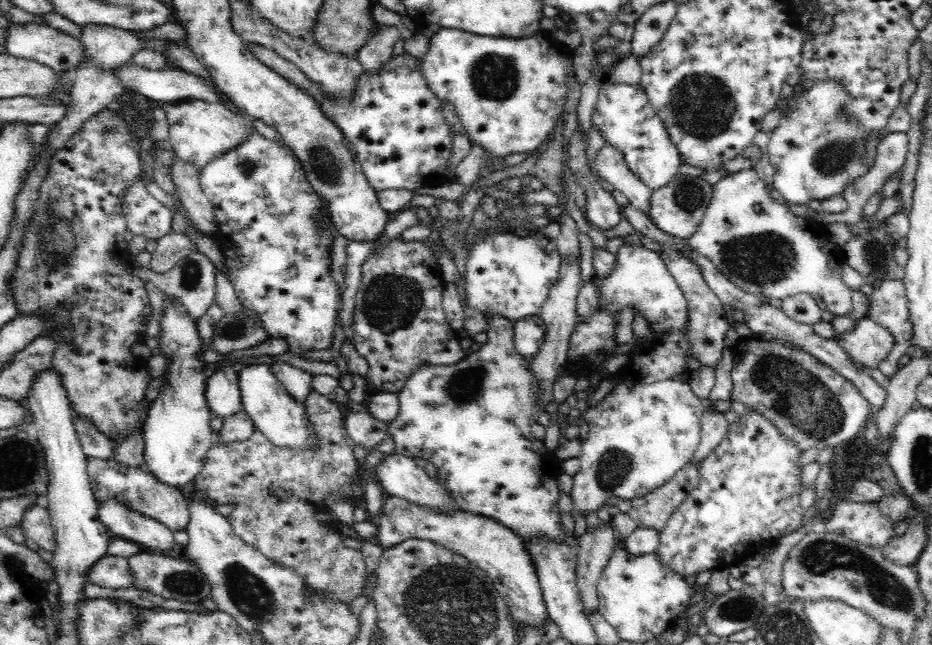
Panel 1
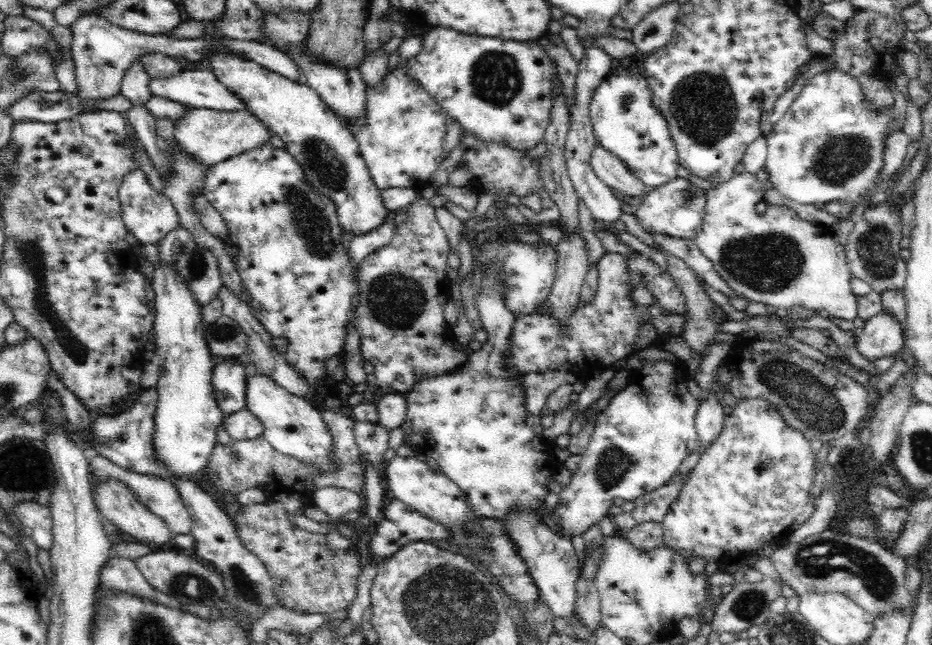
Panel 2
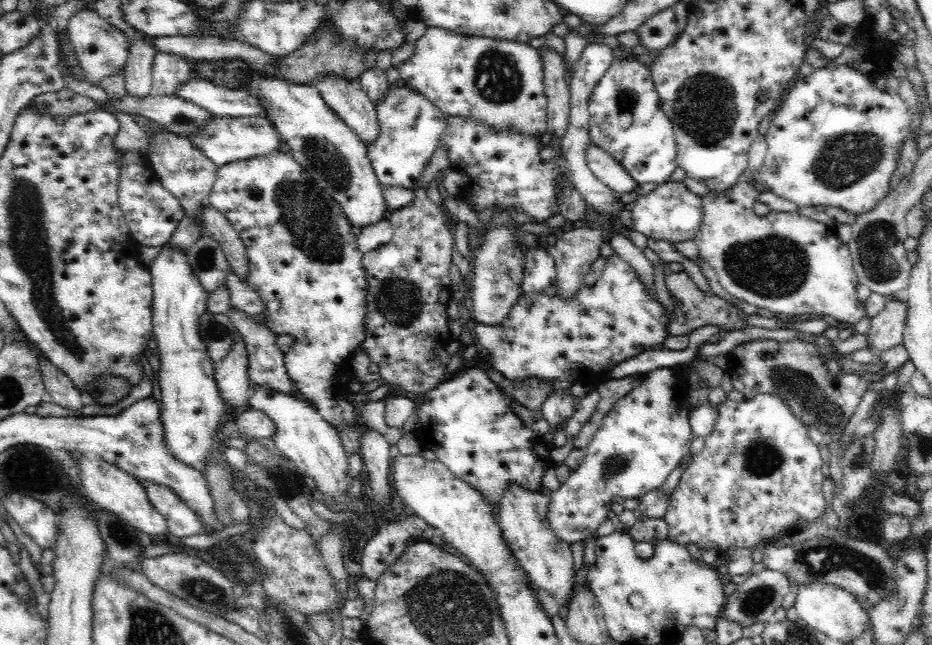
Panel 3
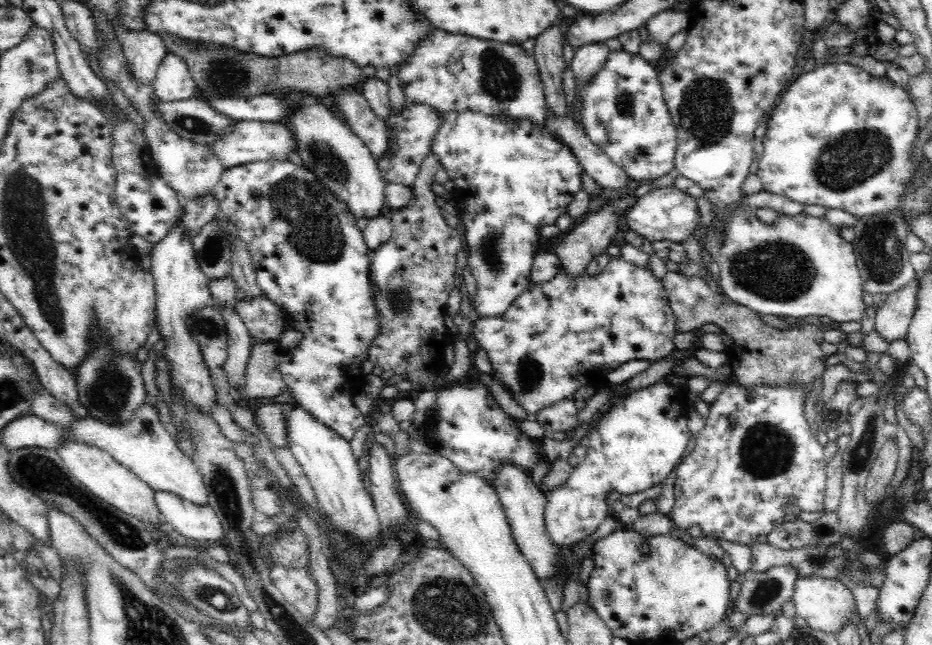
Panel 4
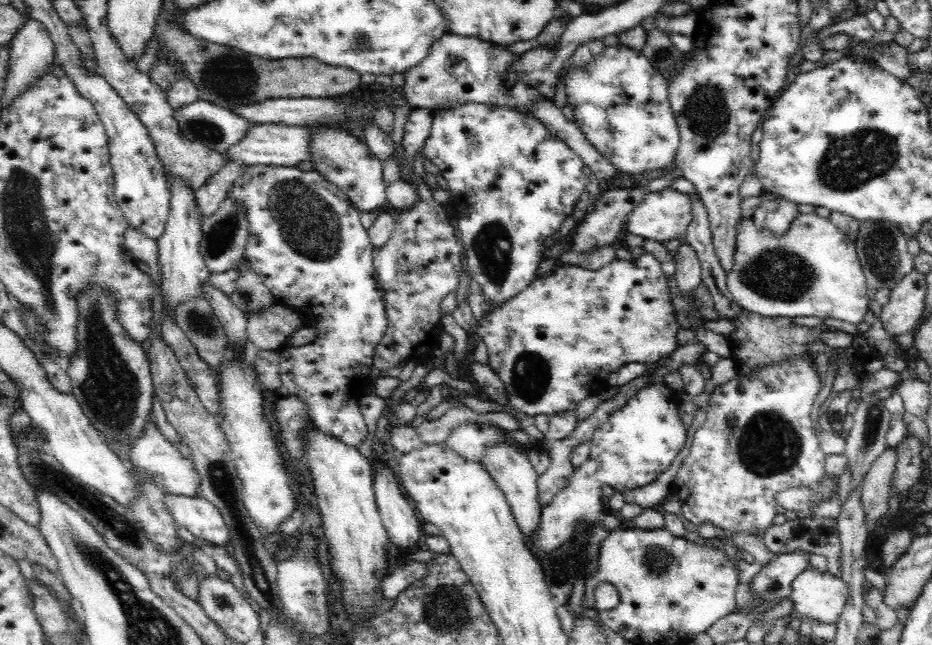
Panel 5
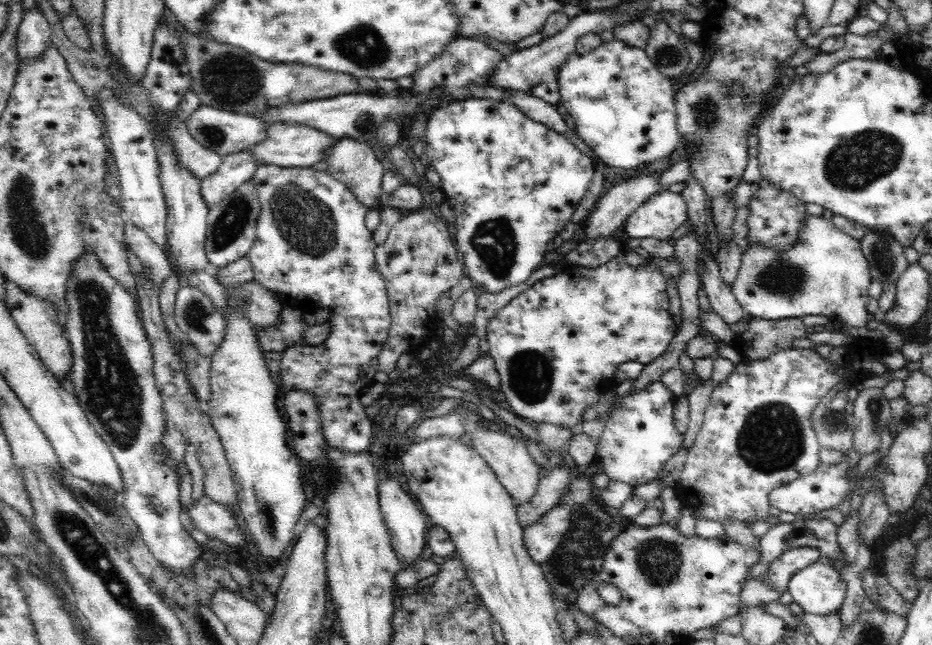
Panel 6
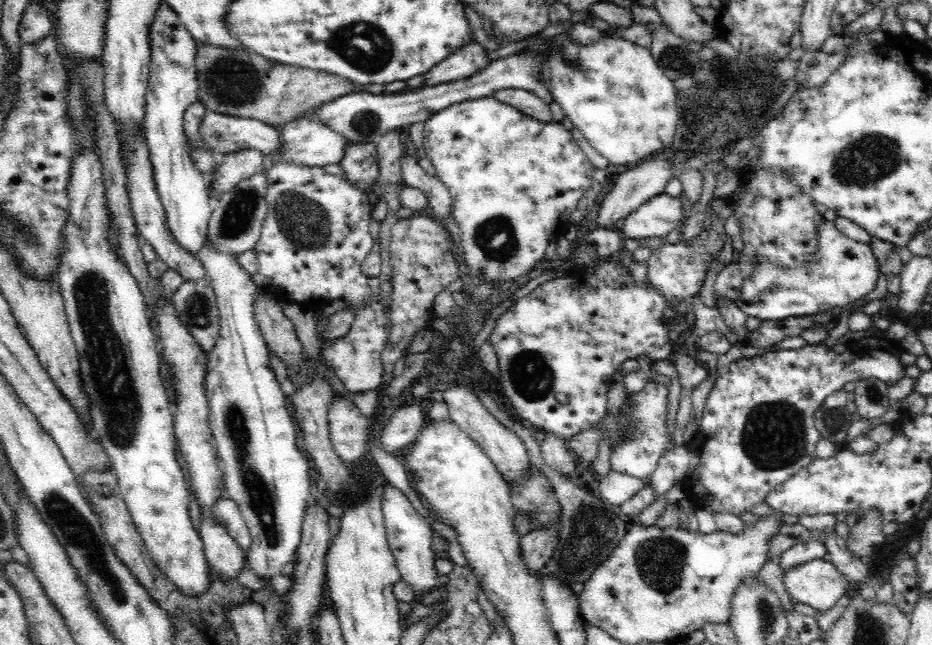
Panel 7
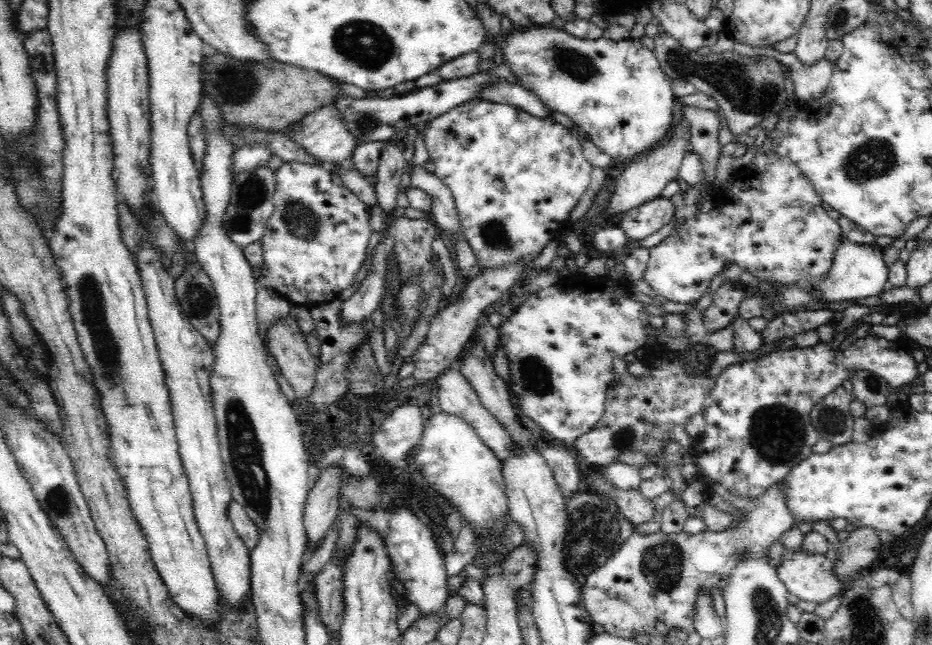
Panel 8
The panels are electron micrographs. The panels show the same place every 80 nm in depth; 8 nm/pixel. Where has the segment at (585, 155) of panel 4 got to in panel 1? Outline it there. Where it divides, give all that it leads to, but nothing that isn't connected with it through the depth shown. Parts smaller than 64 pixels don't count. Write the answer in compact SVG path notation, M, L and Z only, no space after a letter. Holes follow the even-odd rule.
M606 143L596 158L596 169L600 179L608 180L616 190L620 190L628 198L634 208L651 220L650 197L653 190L630 171L620 150Z

